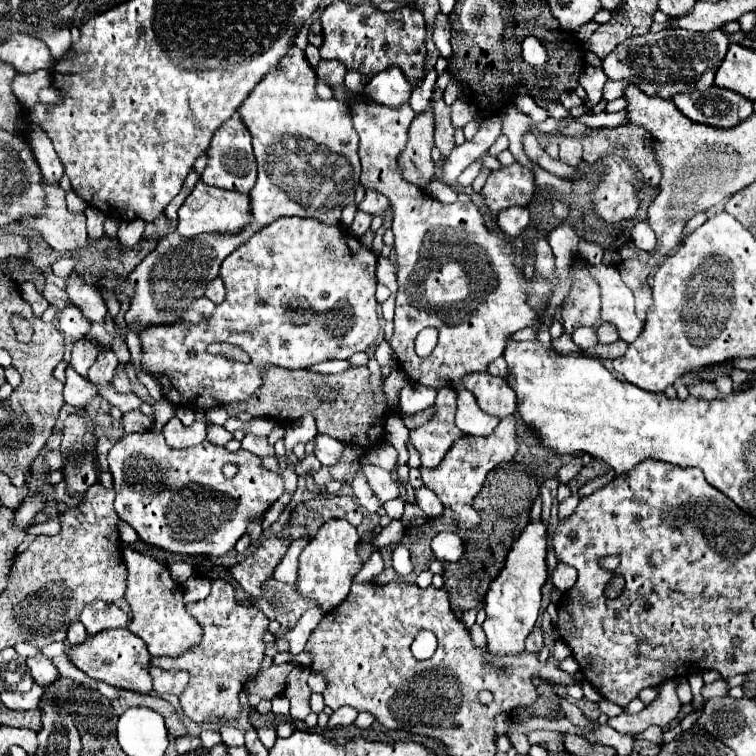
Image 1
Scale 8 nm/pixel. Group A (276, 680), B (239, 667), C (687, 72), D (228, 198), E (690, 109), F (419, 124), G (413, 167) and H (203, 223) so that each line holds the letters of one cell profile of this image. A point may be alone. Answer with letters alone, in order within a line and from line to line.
A
B
C
D H
E
F G

